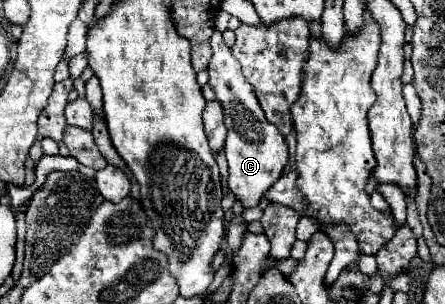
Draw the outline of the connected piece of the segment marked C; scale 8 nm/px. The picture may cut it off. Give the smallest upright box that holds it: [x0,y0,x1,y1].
[209,29,287,209]

